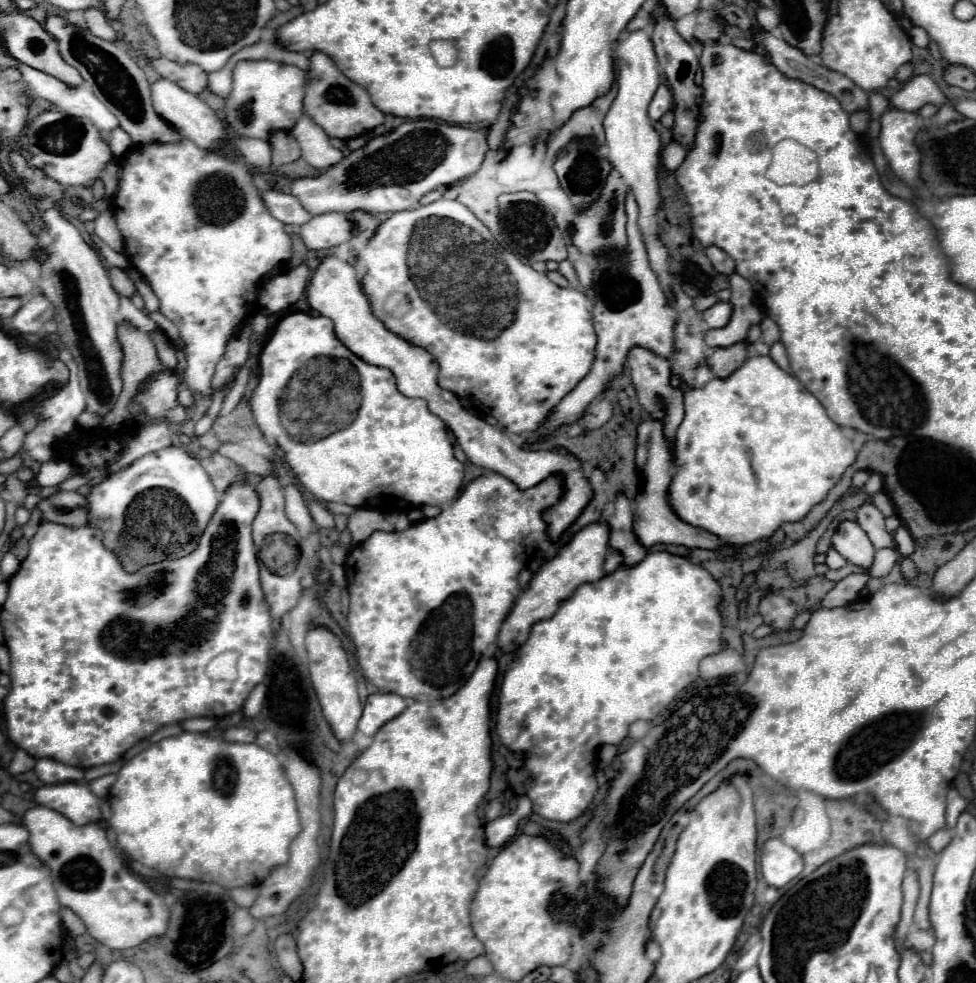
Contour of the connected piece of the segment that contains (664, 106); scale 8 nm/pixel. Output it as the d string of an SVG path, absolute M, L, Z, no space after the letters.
M660 84L652 102L650 102L650 108L648 108L648 116L652 120L660 120L666 112L672 110L672 92L666 84Z

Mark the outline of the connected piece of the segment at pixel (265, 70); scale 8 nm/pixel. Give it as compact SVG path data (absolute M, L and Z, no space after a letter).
M242 60L234 66L234 88L224 102L226 126L242 138L270 140L278 130L292 130L302 116L306 74L300 68L272 60Z

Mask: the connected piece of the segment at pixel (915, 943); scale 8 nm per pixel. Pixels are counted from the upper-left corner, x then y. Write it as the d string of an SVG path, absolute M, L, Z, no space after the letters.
M914 930L914 932L910 932L906 936L904 946L910 946L910 948L922 952L922 950L930 950L934 946L934 940L936 938L934 938L934 934L930 930Z

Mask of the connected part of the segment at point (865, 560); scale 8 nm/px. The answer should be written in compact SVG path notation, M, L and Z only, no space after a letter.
M844 520L832 536L832 546L852 564L868 568L874 558L874 546L866 532L852 520Z

